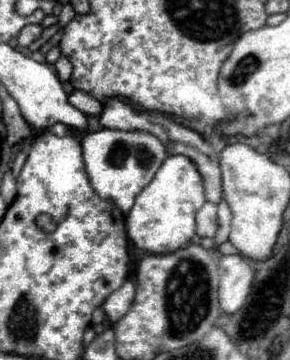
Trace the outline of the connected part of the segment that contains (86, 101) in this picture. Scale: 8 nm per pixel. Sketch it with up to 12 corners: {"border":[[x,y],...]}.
{"border":[[75,90],[69,102],[87,116],[99,116],[103,104]]}

